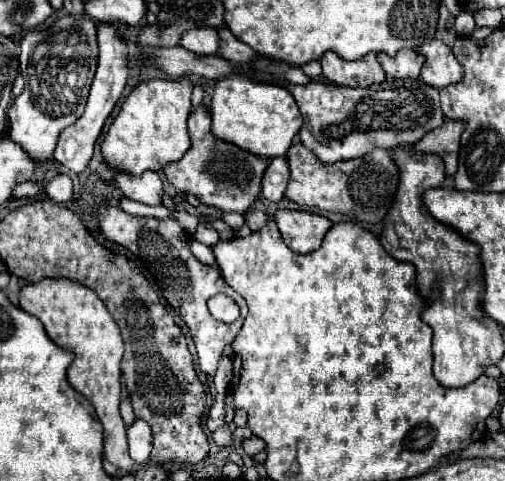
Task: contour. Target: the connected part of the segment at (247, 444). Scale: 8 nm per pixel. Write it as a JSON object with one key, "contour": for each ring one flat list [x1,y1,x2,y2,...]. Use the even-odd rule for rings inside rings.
{"contour":[[258,436,246,438,246,440,242,442,242,446,244,446,244,452,246,452,248,456,256,456,258,452,264,450,264,442,262,442,262,438,258,438]]}

